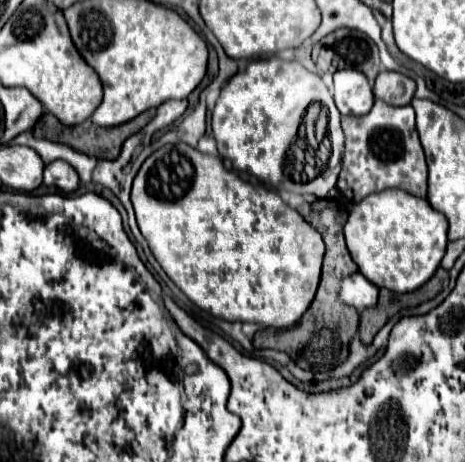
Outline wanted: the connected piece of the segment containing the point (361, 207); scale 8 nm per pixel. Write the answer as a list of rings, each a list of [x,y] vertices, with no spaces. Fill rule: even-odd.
[[[385,189],[353,205],[343,233],[359,271],[373,285],[393,293],[411,293],[423,287],[447,249],[447,219],[435,213],[427,199],[411,197],[401,189]]]

